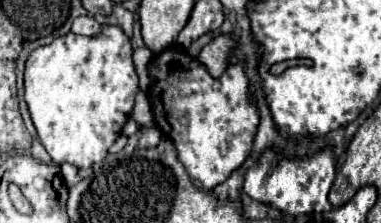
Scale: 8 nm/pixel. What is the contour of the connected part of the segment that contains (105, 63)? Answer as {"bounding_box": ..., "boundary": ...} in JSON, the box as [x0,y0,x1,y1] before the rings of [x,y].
{"bounding_box":[24,25,138,169],"boundary":[[[102,25],[100,35],[82,37],[76,33],[66,33],[56,37],[50,45],[38,47],[26,59],[24,69],[24,99],[32,123],[44,149],[50,153],[54,163],[70,163],[78,169],[88,169],[94,163],[102,161],[110,145],[122,133],[138,93],[138,75],[132,61],[130,37],[118,25]]]}

